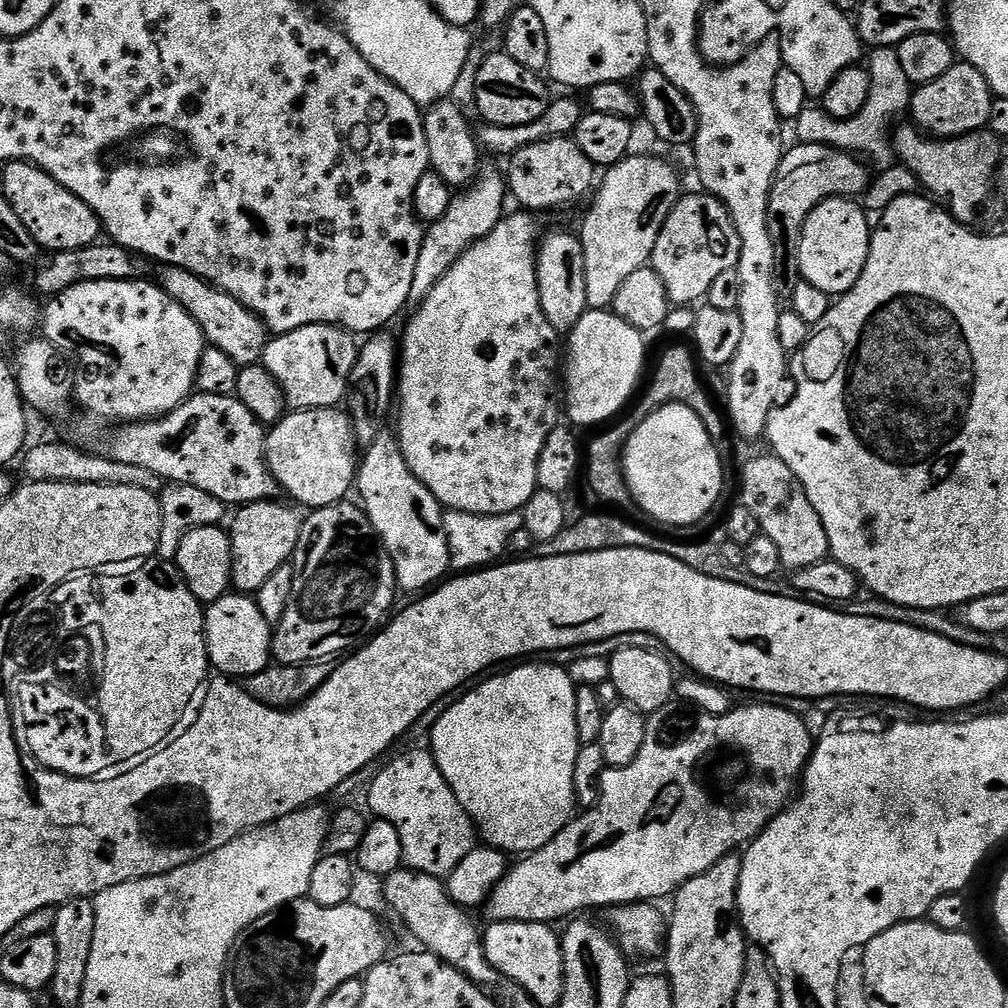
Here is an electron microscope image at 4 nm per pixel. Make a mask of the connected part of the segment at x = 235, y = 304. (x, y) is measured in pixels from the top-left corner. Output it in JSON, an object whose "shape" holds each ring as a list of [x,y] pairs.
{"shape":[[[168,266],[163,271],[164,273],[158,277],[160,287],[195,318],[205,341],[211,347],[230,354],[230,358],[234,358],[237,366],[261,363],[270,333],[260,317],[255,316],[245,304],[238,302],[238,298],[220,288],[215,288],[213,284],[206,283],[203,278],[195,276],[190,270]]]}

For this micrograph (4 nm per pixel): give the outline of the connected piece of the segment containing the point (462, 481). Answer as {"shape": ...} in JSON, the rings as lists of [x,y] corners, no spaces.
{"shape":[[[516,210],[516,213],[505,215],[504,219],[498,222],[498,226],[494,226],[494,230],[490,234],[486,234],[486,238],[482,238],[478,242],[474,242],[467,248],[465,252],[458,258],[458,262],[454,262],[454,266],[450,266],[450,270],[446,270],[446,274],[442,274],[442,278],[428,291],[426,298],[419,301],[415,305],[416,313],[408,320],[408,325],[404,328],[404,344],[398,348],[398,412],[400,408],[400,417],[396,420],[395,435],[400,442],[400,448],[404,452],[406,462],[410,466],[410,470],[414,470],[414,474],[426,486],[426,490],[430,490],[430,494],[434,494],[434,498],[445,509],[454,512],[470,512],[479,516],[493,516],[494,514],[510,514],[511,512],[519,512],[525,506],[526,502],[530,502],[530,498],[537,492],[538,485],[536,475],[538,474],[538,454],[542,454],[542,445],[546,442],[546,438],[550,434],[550,430],[558,427],[559,416],[562,416],[562,400],[556,397],[556,380],[558,384],[558,373],[562,368],[562,336],[554,330],[554,326],[550,326],[550,322],[546,318],[546,314],[542,310],[542,302],[538,294],[538,278],[536,277],[536,253],[538,251],[538,235],[536,236],[536,220],[535,215],[529,214],[524,210]]]}

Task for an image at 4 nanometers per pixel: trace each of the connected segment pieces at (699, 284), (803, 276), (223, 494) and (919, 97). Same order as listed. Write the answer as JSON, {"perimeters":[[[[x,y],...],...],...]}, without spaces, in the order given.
{"perimeters":[[[[696,190],[693,196],[681,195],[680,201],[670,210],[658,234],[658,242],[654,242],[650,267],[662,278],[662,286],[666,286],[666,294],[673,305],[692,306],[707,297],[718,274],[737,267],[739,262],[738,230],[734,230],[726,206],[707,192]]],[[[831,196],[814,206],[806,218],[798,246],[800,279],[818,286],[829,298],[839,298],[858,282],[868,261],[873,229],[868,228],[868,216],[857,201],[842,196]]],[[[205,392],[193,394],[165,416],[156,416],[153,420],[124,422],[119,426],[109,427],[112,428],[109,432],[104,428],[95,428],[91,424],[93,421],[88,420],[73,422],[73,441],[85,440],[84,444],[93,453],[113,459],[114,462],[146,467],[163,481],[197,487],[198,490],[204,490],[220,499],[224,505],[243,506],[259,500],[274,500],[281,495],[280,483],[270,470],[268,451],[264,449],[265,425],[235,395],[219,396]]],[[[957,62],[950,70],[946,70],[946,74],[942,74],[942,78],[934,78],[934,82],[921,84],[911,93],[910,115],[912,114],[913,118],[917,120],[913,121],[925,133],[931,134],[933,137],[965,136],[968,132],[981,131],[987,125],[993,99],[994,93],[989,88],[986,78],[982,78],[980,71],[969,64]]]]}

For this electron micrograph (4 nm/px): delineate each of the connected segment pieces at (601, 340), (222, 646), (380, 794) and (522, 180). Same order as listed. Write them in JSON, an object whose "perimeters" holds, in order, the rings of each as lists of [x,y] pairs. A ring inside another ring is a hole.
{"perimeters":[[[[612,310],[585,312],[572,331],[567,333],[562,380],[568,383],[566,416],[573,420],[573,425],[600,424],[618,415],[624,403],[633,399],[632,391],[636,383],[638,388],[645,375],[644,336],[641,329],[630,326]]],[[[229,594],[207,605],[204,633],[208,647],[208,663],[217,673],[229,678],[254,676],[272,660],[273,625],[266,622],[255,599],[248,594]]],[[[431,751],[404,752],[401,756],[394,757],[373,778],[372,785],[368,788],[368,804],[372,807],[373,817],[390,822],[394,830],[398,830],[404,855],[403,863],[413,872],[425,872],[431,876],[446,878],[454,870],[454,866],[458,866],[458,862],[462,862],[462,858],[466,858],[466,854],[470,854],[470,850],[477,847],[478,833],[472,819],[466,814],[454,790],[440,773]]],[[[554,136],[549,140],[534,142],[532,146],[522,146],[507,161],[506,188],[517,200],[519,207],[541,214],[546,208],[560,208],[580,200],[588,191],[591,193],[592,179],[598,176],[597,165],[582,154],[572,136]]]]}

